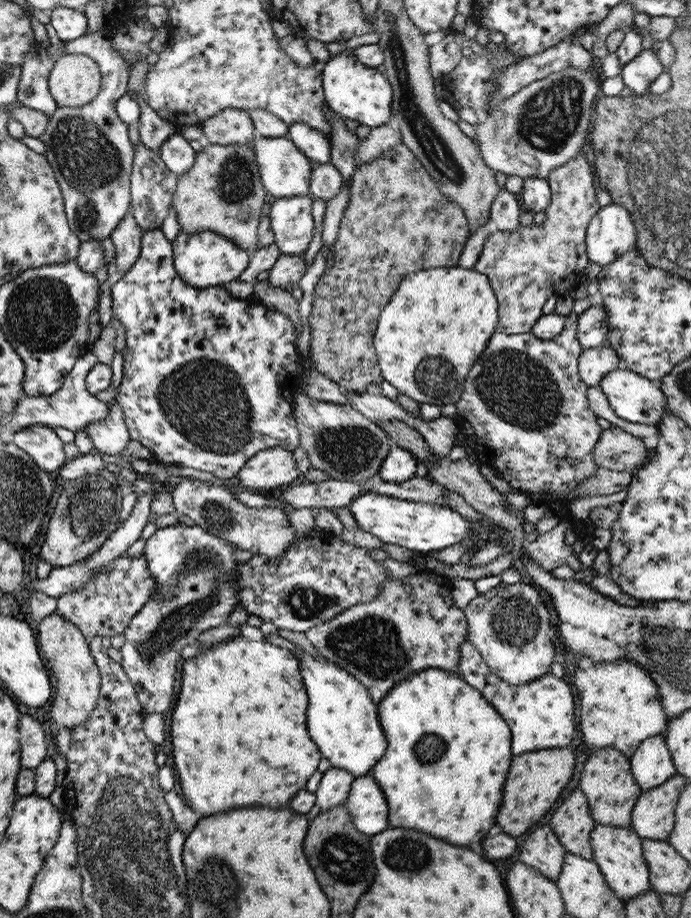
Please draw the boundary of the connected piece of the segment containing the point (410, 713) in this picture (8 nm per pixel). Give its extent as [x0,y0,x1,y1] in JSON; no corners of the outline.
[369,668,511,844]

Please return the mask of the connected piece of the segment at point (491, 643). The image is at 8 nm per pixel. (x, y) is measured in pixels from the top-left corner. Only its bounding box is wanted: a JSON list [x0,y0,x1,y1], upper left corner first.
[464,583,554,685]

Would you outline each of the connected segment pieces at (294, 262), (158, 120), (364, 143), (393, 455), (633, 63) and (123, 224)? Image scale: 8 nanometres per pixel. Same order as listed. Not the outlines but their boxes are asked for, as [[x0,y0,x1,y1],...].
[[267,252,305,288],[125,87,176,152],[354,123,401,165],[378,438,419,483],[620,49,662,95],[110,212,142,277]]

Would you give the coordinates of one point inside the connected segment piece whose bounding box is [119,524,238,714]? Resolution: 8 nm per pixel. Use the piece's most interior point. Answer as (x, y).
(192, 570)

